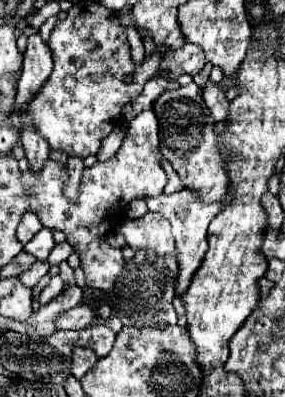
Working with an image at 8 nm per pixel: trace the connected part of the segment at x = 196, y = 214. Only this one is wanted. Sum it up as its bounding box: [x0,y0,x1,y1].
[145,189,229,297]

